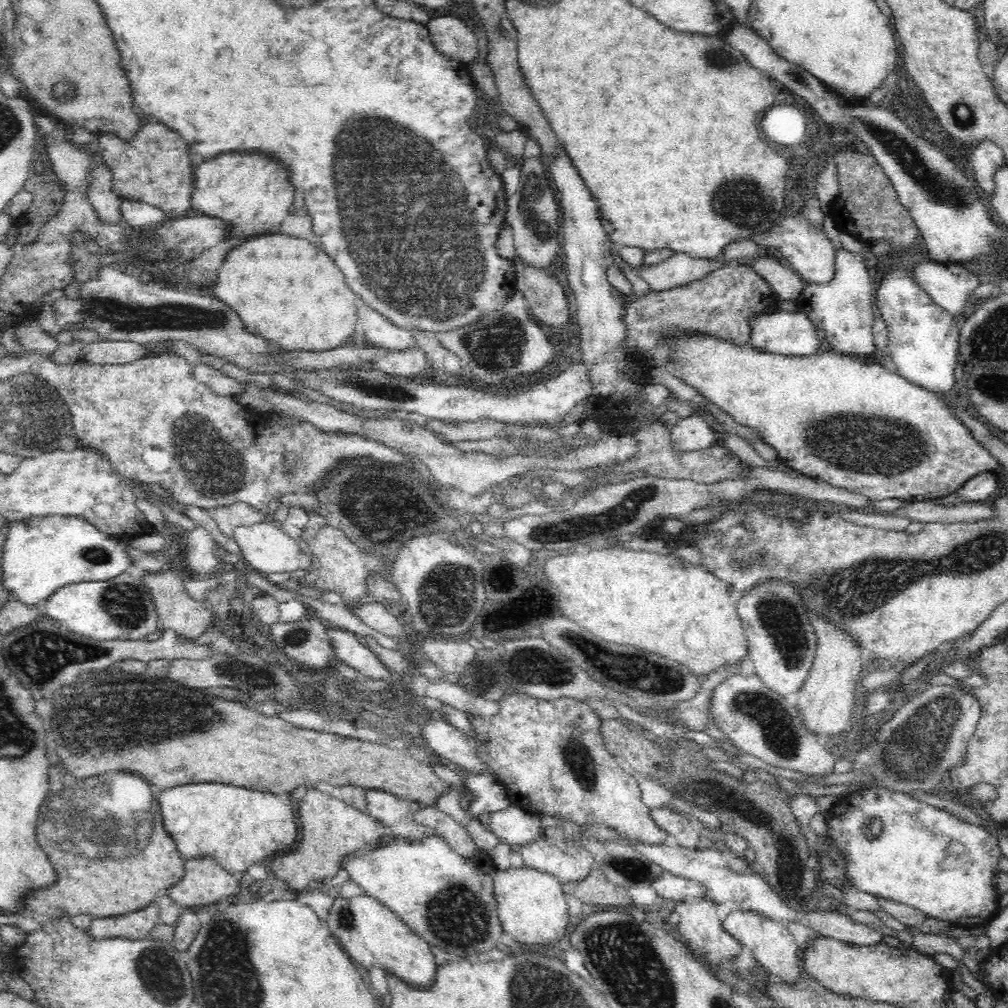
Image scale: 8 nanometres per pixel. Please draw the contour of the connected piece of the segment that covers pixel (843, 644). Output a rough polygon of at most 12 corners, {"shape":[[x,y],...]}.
{"shape":[[814,612],[818,648],[796,708],[828,742],[854,720],[864,665],[851,634]]}

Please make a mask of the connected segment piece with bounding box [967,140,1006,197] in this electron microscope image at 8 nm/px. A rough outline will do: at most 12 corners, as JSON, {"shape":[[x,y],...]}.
{"shape":[[995,142],[975,144],[967,160],[972,179],[994,196],[994,173],[1006,165]]}

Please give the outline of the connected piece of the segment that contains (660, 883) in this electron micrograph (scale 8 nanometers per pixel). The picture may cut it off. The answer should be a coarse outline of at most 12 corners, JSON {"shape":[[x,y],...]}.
{"shape":[[665,872],[652,886],[659,900],[705,896],[699,883]]}

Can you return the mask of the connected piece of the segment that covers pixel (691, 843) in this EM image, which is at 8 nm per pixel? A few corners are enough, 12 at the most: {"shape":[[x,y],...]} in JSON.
{"shape":[[667,806],[650,811],[678,845],[697,848],[699,827]]}

